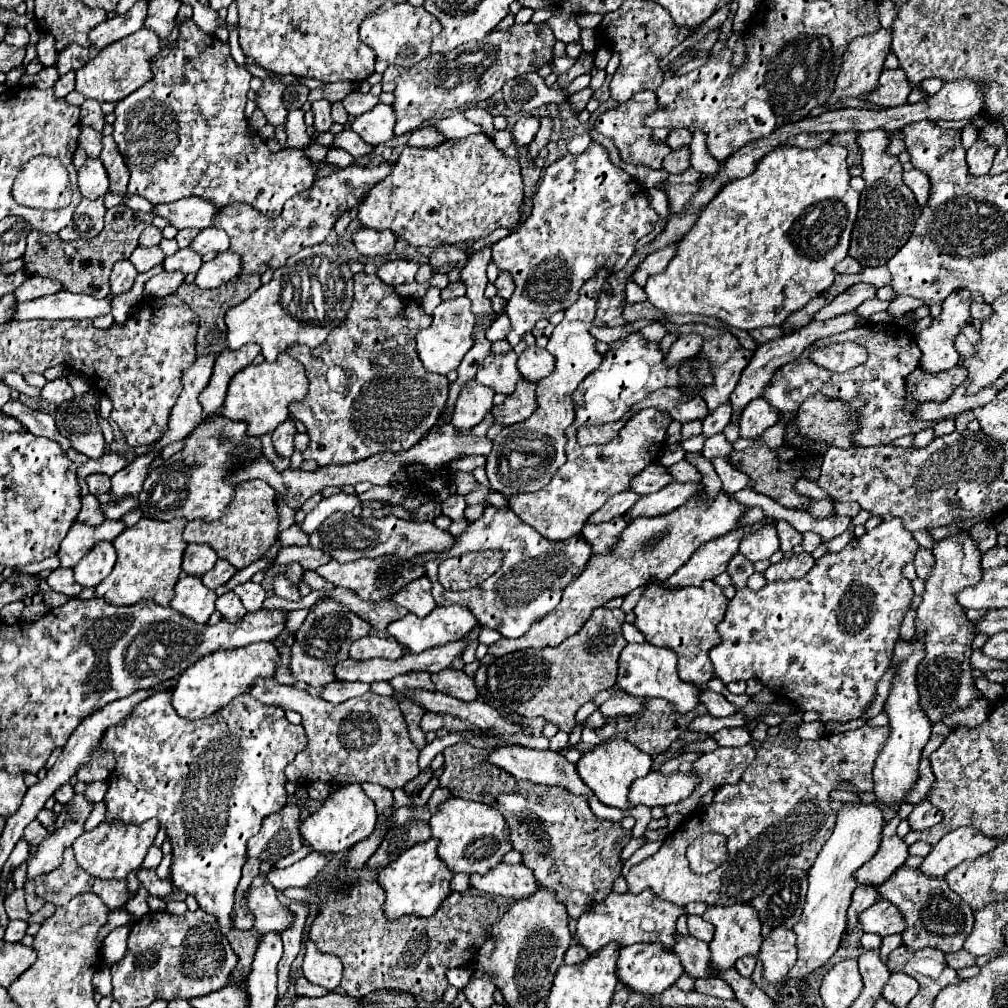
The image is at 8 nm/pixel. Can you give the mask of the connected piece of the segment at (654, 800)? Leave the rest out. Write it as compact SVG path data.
M649 772L645 778L639 778L631 784L629 800L631 804L653 806L669 806L677 804L691 796L695 786L699 784L699 776L691 774L671 774L665 776L661 772Z

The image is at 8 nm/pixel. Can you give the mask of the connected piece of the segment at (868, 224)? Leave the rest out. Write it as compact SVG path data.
M883 130L863 132L857 138L857 144L863 150L863 180L865 188L861 192L861 204L857 212L857 222L851 234L849 256L867 266L885 266L899 248L909 240L915 220L919 218L921 206L917 204L911 188L907 188L901 180L903 168L895 156L885 154L885 146L889 144L887 134Z

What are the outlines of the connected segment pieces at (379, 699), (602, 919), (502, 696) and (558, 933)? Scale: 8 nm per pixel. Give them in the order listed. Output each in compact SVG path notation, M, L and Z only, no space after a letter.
M275 678L259 680L259 684L255 684L249 694L263 704L291 708L303 716L301 726L305 728L309 742L285 768L287 780L297 786L307 788L313 782L325 782L331 786L373 782L395 790L403 788L419 774L419 748L411 742L399 704L395 704L397 700L391 696L377 696L367 692L359 698L335 706L295 686L283 686Z
M643 890L641 894L615 894L611 892L601 904L593 904L577 922L577 940L581 946L589 950L589 954L597 952L609 942L617 942L621 948L637 942L661 944L663 950L671 950L675 944L675 922L685 914L683 906L669 904L667 900L657 898L651 890Z
M597 608L591 620L573 634L567 642L555 648L529 648L527 652L513 652L495 660L487 670L487 688L491 696L509 712L535 718L543 716L571 734L575 726L575 712L589 702L599 690L615 686L619 652L625 648L621 634L625 612L615 608Z
M539 886L533 896L511 904L493 926L491 940L487 940L477 954L477 970L485 972L491 982L499 986L507 1004L517 1004L519 1000L535 1004L545 1000L555 972L563 964L563 956L573 940L567 922L567 910L557 900L555 892Z

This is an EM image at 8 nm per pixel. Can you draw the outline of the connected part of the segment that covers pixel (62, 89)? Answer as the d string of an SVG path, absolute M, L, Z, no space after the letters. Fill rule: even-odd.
M71 70L71 72L67 72L67 74L63 74L59 80L57 80L57 84L55 84L55 96L57 98L65 98L71 90L75 88L75 72Z

